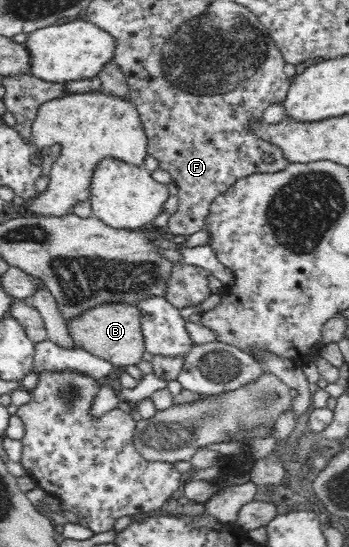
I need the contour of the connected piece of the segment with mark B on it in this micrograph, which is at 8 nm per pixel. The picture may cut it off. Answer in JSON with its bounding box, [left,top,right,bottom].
[68,303,149,367]

